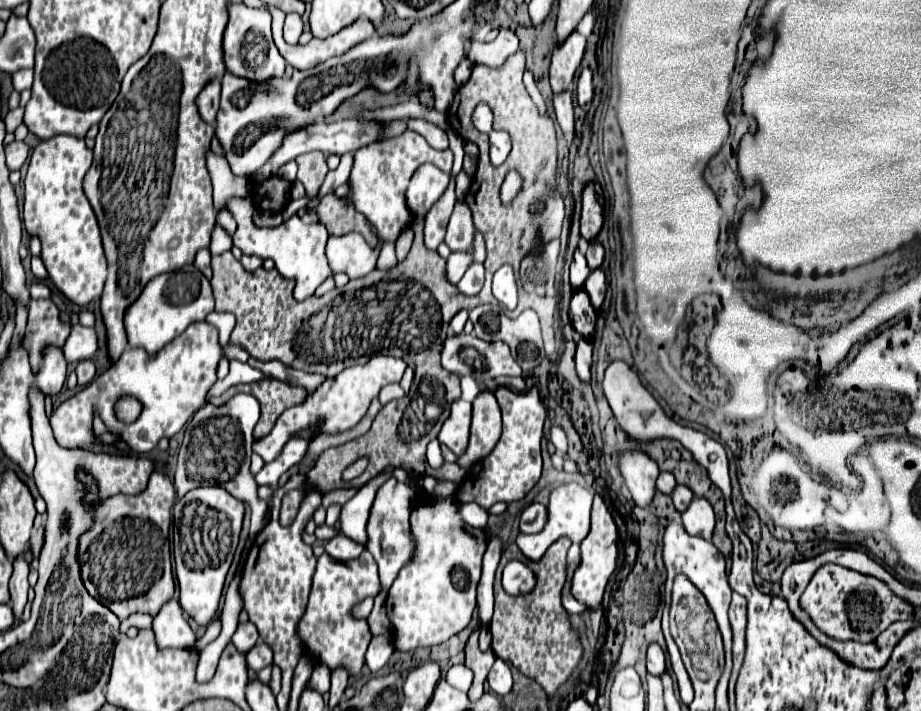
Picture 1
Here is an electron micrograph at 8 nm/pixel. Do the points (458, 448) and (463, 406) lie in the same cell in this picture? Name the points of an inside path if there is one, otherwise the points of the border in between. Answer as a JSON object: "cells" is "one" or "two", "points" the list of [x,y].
{"cells":"one","points":[[463,428]]}

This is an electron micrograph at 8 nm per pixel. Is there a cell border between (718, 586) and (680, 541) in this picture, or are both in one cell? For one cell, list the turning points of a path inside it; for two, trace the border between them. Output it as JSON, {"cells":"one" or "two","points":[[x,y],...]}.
{"cells":"one","points":[[700,563]]}

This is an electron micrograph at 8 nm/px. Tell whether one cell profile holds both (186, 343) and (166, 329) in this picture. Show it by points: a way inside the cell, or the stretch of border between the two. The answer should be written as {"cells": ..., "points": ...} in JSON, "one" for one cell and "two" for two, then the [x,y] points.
{"cells":"two","points":[[127,348],[142,348],[146,353],[153,355],[160,349],[163,349],[177,336],[180,336],[192,323],[206,320]]}

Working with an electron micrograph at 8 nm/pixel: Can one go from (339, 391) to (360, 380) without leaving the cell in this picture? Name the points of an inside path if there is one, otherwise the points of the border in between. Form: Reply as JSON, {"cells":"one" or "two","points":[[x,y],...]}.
{"cells":"one","points":[[352,391]]}

